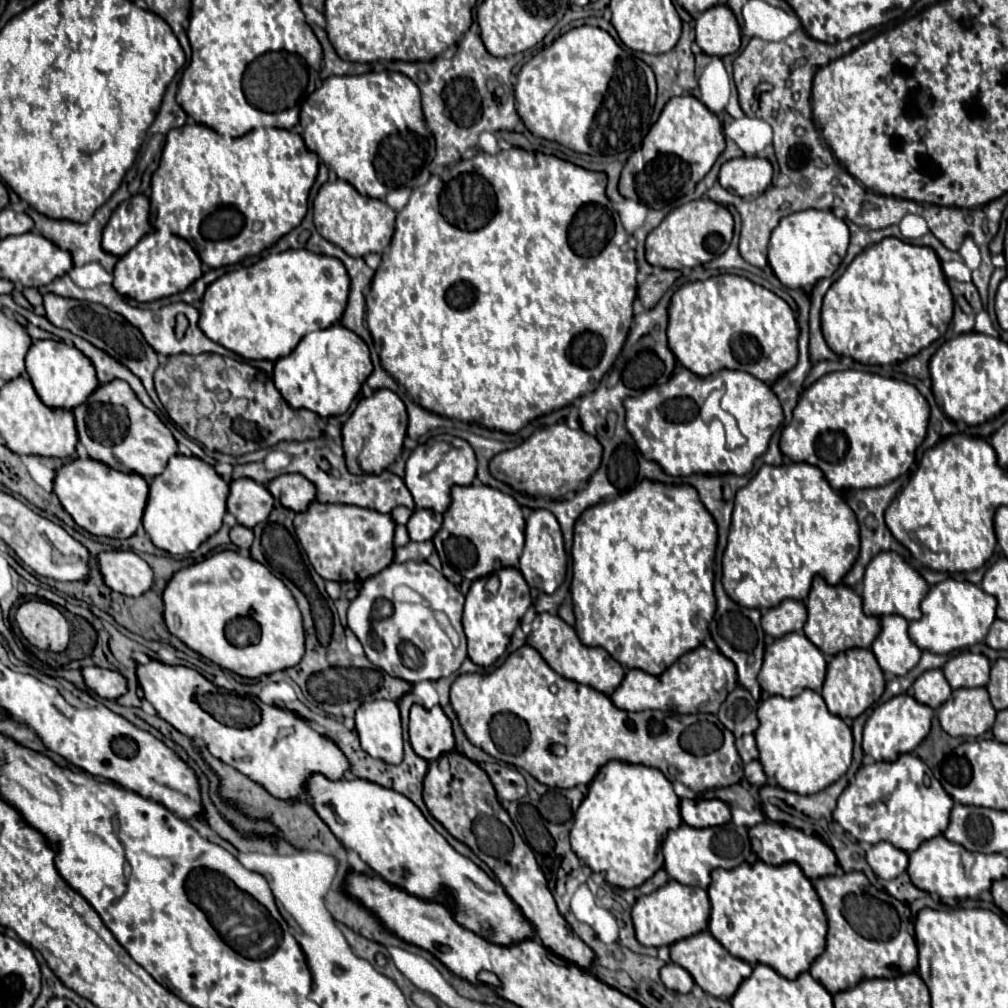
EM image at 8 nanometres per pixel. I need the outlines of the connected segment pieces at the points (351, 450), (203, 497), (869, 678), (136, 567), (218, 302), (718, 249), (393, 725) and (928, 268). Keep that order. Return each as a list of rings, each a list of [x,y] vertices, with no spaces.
[[[383,388],[375,390],[373,396],[363,398],[357,404],[351,418],[343,424],[343,450],[347,470],[355,476],[381,474],[401,454],[405,430],[407,430],[407,410],[395,392]]]
[[[177,454],[169,460],[165,472],[153,478],[149,500],[143,514],[143,526],[151,542],[169,554],[195,552],[209,536],[221,528],[229,484],[203,460]]]
[[[851,648],[845,652],[839,652],[831,658],[827,666],[827,678],[821,690],[821,696],[827,704],[827,710],[839,718],[857,718],[863,714],[869,706],[873,706],[885,690],[885,678],[883,672],[873,656],[871,650],[865,648]]]
[[[111,550],[99,554],[105,584],[125,596],[141,596],[153,584],[151,566],[131,550]]]
[[[285,250],[279,254],[267,254],[253,266],[239,266],[233,272],[223,274],[215,280],[201,306],[199,328],[207,338],[225,346],[227,350],[247,358],[247,360],[277,360],[293,352],[295,344],[311,329],[333,326],[341,320],[349,294],[349,276],[343,264],[331,256],[319,256],[307,250]]]
[[[693,200],[675,208],[649,236],[647,236],[647,262],[651,266],[681,270],[695,268],[695,262],[709,262],[721,256],[733,236],[733,218],[725,206],[715,204],[713,200]]]
[[[375,700],[361,704],[355,714],[355,730],[361,748],[387,764],[401,764],[403,760],[403,730],[399,708],[389,700]]]
[[[883,238],[865,248],[823,298],[821,328],[829,348],[861,364],[895,364],[915,356],[947,332],[953,296],[931,248]]]

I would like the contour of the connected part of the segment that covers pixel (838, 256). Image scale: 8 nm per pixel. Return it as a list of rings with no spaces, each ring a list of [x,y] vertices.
[[[803,210],[779,222],[769,242],[769,264],[775,276],[787,288],[813,288],[817,280],[833,276],[845,258],[849,246],[849,228],[845,220],[835,218],[831,210]]]

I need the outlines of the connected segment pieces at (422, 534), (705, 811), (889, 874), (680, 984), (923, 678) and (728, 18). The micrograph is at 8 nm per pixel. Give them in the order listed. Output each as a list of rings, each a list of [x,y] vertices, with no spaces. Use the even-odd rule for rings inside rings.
[[[415,510],[413,516],[407,522],[409,536],[413,542],[425,542],[431,540],[443,524],[443,516],[431,510]]]
[[[693,798],[681,800],[681,816],[683,822],[693,828],[707,828],[707,826],[721,826],[731,820],[729,806],[717,798]]]
[[[879,842],[867,850],[867,862],[883,880],[893,880],[907,868],[907,854],[889,842]]]
[[[673,962],[665,964],[659,974],[661,974],[663,984],[665,984],[669,990],[673,990],[673,992],[687,994],[687,992],[691,992],[691,988],[695,986],[691,974],[689,974],[685,968],[681,968],[681,966],[673,964]]]
[[[927,670],[915,680],[911,694],[917,702],[937,710],[951,696],[951,686],[941,670]]]
[[[729,6],[705,10],[695,24],[695,42],[709,56],[727,56],[741,46],[741,28]]]

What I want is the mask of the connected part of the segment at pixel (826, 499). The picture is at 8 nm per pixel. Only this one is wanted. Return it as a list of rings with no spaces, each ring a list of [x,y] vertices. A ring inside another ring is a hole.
[[[803,462],[789,464],[789,466],[769,466],[769,464],[765,464],[749,480],[749,484],[739,488],[737,494],[735,494],[735,508],[733,508],[733,520],[731,520],[731,530],[729,530],[729,542],[727,542],[727,548],[725,548],[725,554],[723,554],[723,588],[733,602],[737,602],[739,606],[745,606],[745,608],[759,608],[759,610],[773,608],[773,606],[779,606],[787,598],[803,602],[809,594],[813,576],[821,576],[829,586],[837,586],[845,578],[845,574],[851,570],[857,556],[859,556],[859,524],[857,524],[857,518],[855,518],[855,512],[851,512],[847,502],[839,494],[833,492],[833,488],[823,478],[823,472],[819,472],[819,468],[815,468],[811,464],[803,464]]]

